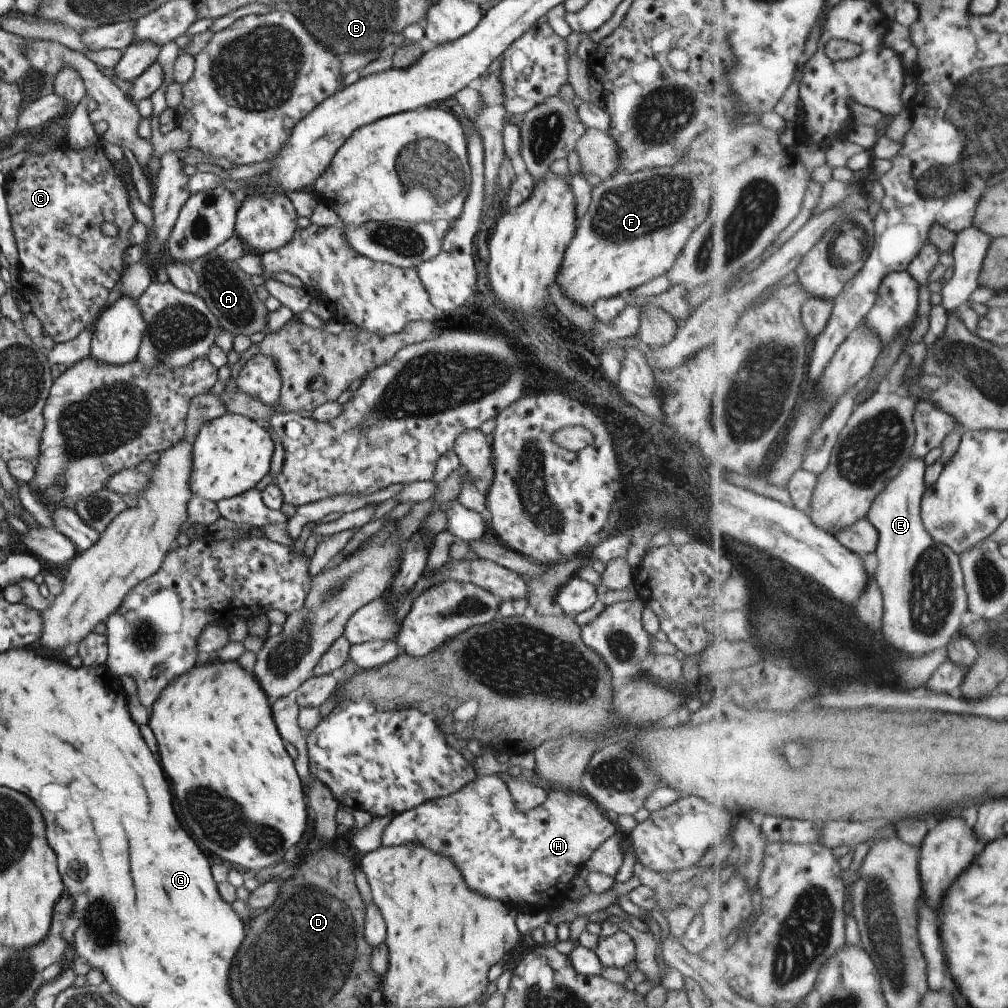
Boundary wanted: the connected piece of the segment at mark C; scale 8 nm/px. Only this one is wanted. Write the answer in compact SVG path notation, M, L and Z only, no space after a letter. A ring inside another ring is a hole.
M95 142L79 152L61 144L46 154L30 155L6 177L3 185L6 208L18 259L15 286L41 323L40 337L47 335L54 343L63 343L76 338L86 327L93 330L105 300L124 267L121 256L128 248L126 233L135 222L128 206L128 187L122 178L126 174L125 168L113 167L107 161L103 147ZM105 223L117 227L117 236L110 238L101 234L101 224Z

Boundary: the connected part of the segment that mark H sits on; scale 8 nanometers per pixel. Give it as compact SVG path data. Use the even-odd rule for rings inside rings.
M501 775L479 776L474 778L469 783L466 783L460 790L450 793L448 796L431 799L424 804L417 806L409 811L401 812L401 814L393 815L392 820L385 826L385 829L380 835L381 847L393 847L397 845L418 845L424 850L444 855L448 860L459 870L465 886L469 886L469 890L473 890L474 894L481 897L492 899L501 902L533 902L535 906L539 906L541 900L557 900L559 904L559 896L563 899L566 894L561 894L557 888L563 888L561 884L570 884L573 876L578 870L583 869L584 863L589 859L589 856L607 839L614 834L615 828L613 822L609 822L603 818L603 810L593 802L582 791L571 791L560 787L547 787L546 798L536 807L529 811L519 811L515 807L515 802L511 799L507 788L503 782Z

